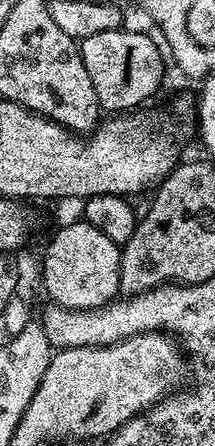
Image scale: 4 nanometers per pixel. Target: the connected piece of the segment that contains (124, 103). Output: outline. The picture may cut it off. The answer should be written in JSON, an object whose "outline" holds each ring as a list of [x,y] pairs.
{"outline":[[[128,27],[99,31],[99,35],[80,38],[79,48],[91,87],[95,87],[98,106],[102,110],[110,109],[108,112],[113,115],[141,107],[137,105],[143,104],[160,87],[161,76],[167,71],[145,31],[136,33]]]}

